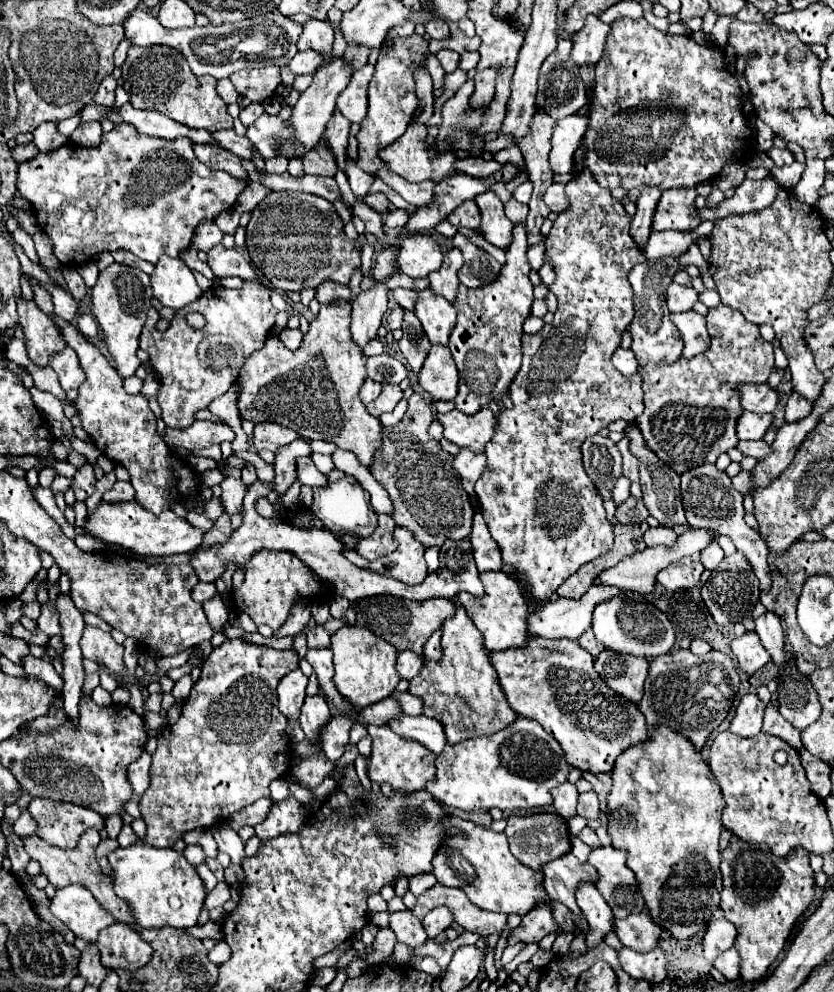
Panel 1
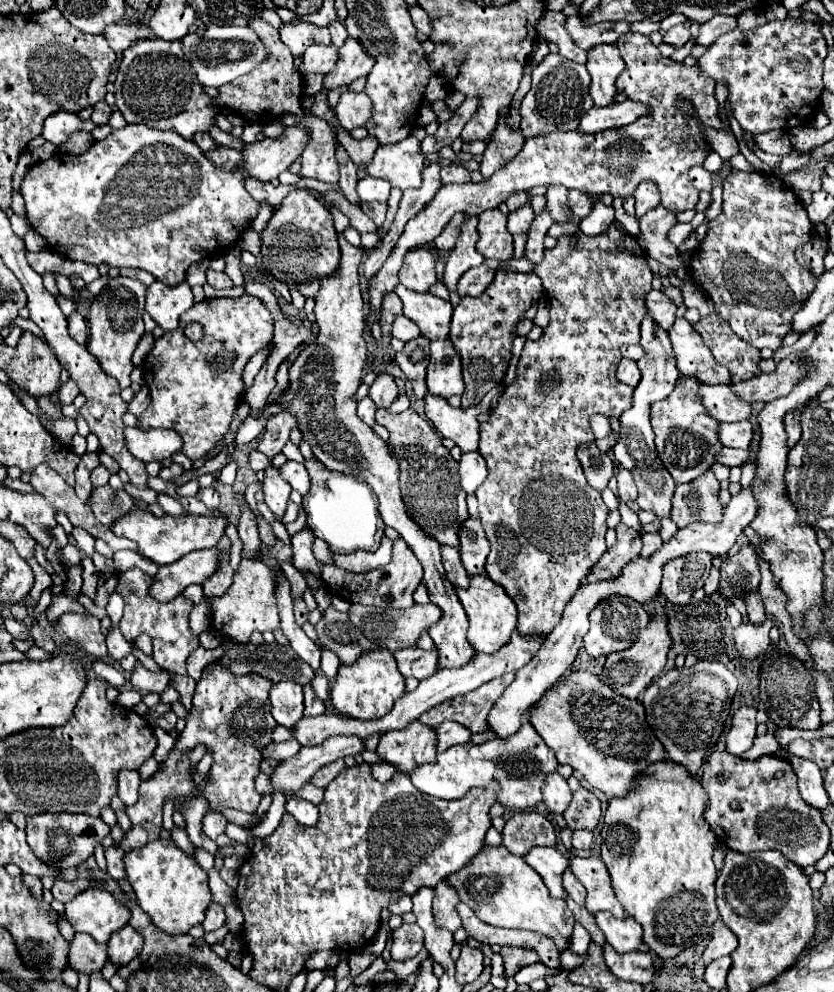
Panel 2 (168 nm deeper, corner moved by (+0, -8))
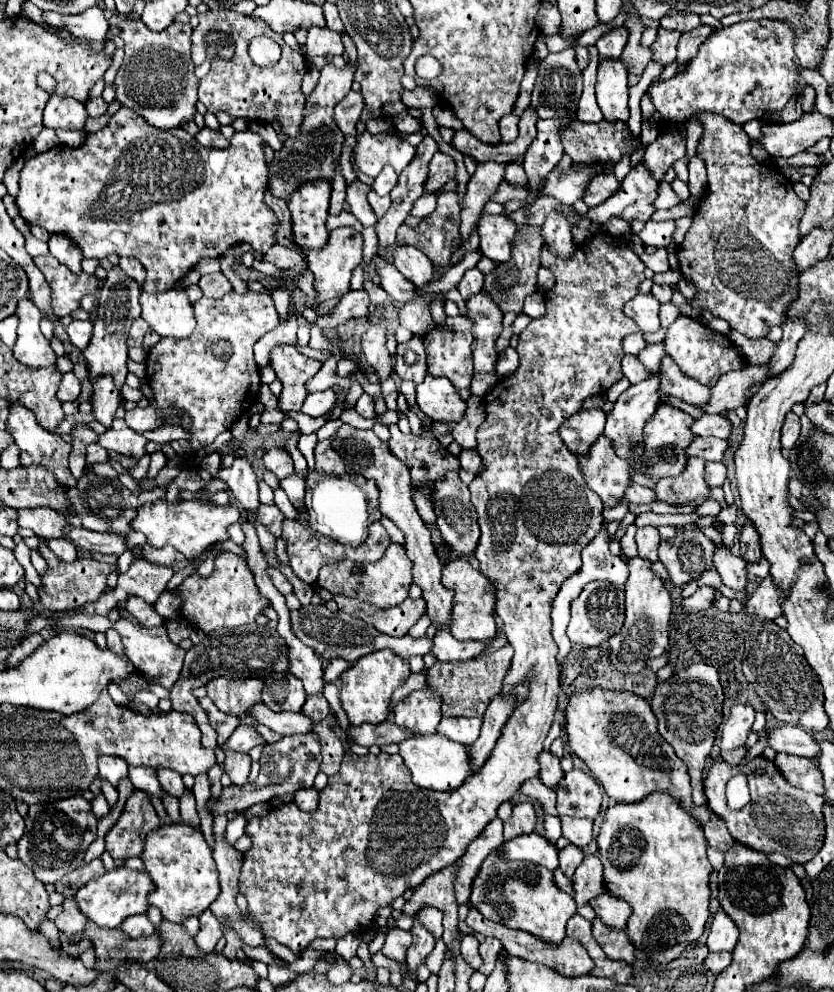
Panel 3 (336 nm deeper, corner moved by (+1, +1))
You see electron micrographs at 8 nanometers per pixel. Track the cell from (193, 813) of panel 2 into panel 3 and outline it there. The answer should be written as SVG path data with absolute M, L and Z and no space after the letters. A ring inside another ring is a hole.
M156 769L156 775L158 775L158 781L160 781L160 785L162 785L162 789L166 791L166 793L170 793L172 797L182 797L182 795L188 795L190 791L184 787L184 783L182 783L182 777L180 777L180 773L178 771L170 771L170 769Z

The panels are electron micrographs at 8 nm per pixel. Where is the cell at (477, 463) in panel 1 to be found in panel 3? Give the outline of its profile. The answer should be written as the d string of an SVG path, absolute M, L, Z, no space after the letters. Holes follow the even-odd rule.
M464 449L460 455L458 455L458 459L460 459L460 465L462 465L462 469L464 471L468 471L468 473L480 473L480 467L482 467L482 459L480 459L480 455L478 455L478 451L476 449Z

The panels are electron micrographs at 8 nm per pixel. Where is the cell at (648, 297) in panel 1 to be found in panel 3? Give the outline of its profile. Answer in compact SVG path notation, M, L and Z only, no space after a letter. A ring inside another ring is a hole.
M648 343L646 349L640 351L638 359L648 367L650 371L650 377L646 381L640 381L636 385L630 385L622 395L620 399L614 403L614 409L612 413L608 415L606 419L606 429L604 429L604 435L612 441L612 449L624 459L628 461L634 469L640 469L644 471L650 463L646 459L642 459L646 447L644 447L644 425L648 423L648 419L652 417L652 413L656 411L656 405L660 401L660 365L662 365L662 359L666 355L666 349L664 349L664 343Z

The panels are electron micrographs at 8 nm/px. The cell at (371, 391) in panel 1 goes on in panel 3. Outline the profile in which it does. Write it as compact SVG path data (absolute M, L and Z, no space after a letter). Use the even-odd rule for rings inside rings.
M362 395L358 401L356 401L356 411L362 415L362 417L366 417L366 419L372 419L372 417L376 417L376 413L374 413L374 401L372 401L372 397L370 395Z

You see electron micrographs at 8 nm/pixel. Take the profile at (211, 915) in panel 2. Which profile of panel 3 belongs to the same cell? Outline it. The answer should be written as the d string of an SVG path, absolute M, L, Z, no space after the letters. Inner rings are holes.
M206 909L198 919L200 919L200 931L198 931L198 935L194 937L194 939L196 939L196 945L200 945L200 949L204 949L206 953L210 953L210 951L214 949L216 941L222 937L222 933L220 933L220 923L218 923L218 919L212 915L210 909Z

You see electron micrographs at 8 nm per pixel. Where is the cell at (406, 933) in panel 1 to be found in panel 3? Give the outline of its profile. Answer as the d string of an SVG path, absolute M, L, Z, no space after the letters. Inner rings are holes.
M392 927L386 933L386 941L384 941L382 953L388 959L404 961L406 959L406 951L408 951L410 945L412 945L412 933L410 931L404 931L404 929L398 929L398 927Z

